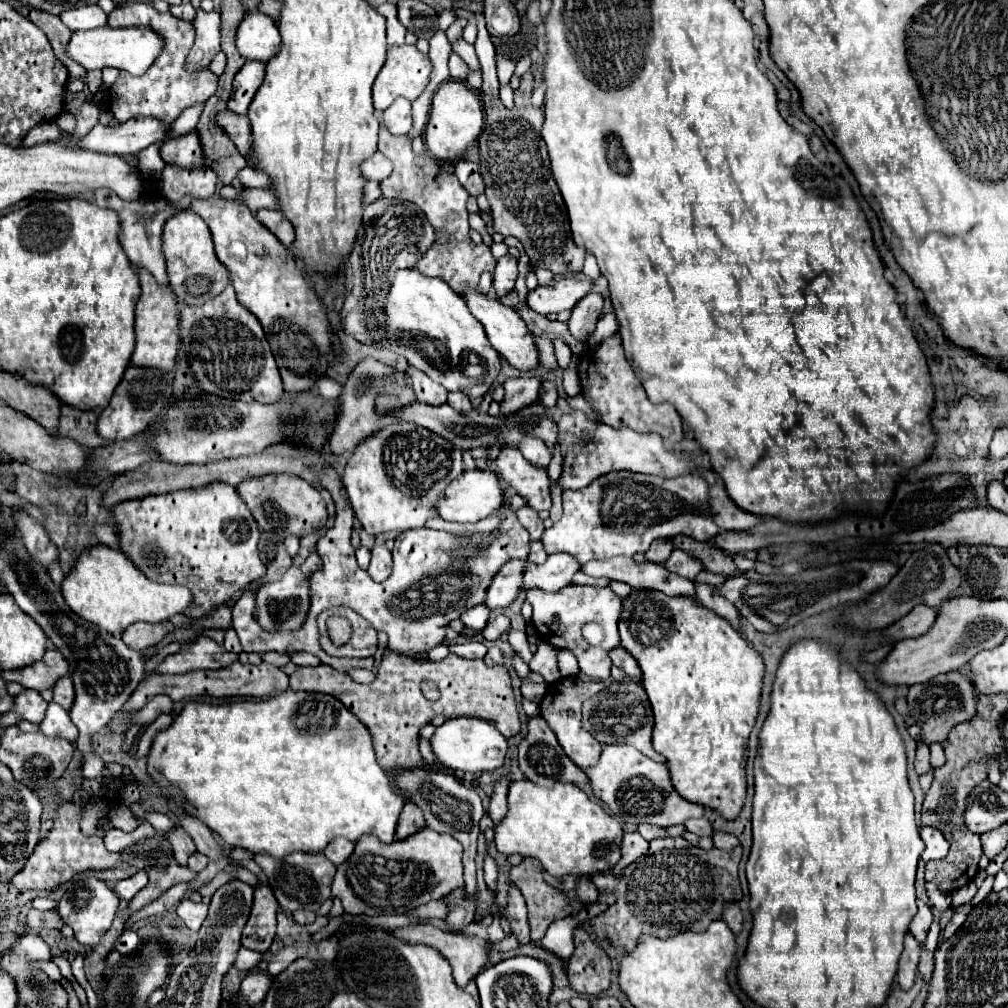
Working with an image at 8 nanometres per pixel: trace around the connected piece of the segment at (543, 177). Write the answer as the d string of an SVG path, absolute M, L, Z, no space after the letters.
M525 72L521 76L521 86L515 90L515 104L511 110L505 108L499 98L495 100L489 94L481 92L485 108L485 126L477 138L477 146L479 146L479 168L485 182L485 196L489 200L493 216L493 230L503 236L515 236L523 244L533 268L549 268L557 276L579 274L583 270L585 250L577 248L571 238L567 208L553 180L547 146L545 140L541 138L543 112L531 104L531 92L533 92L533 72Z

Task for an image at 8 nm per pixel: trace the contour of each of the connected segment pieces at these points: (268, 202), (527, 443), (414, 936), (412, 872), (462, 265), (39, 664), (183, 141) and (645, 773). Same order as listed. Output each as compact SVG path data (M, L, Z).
M247 188L243 190L241 196L233 198L237 204L243 204L247 206L251 212L257 212L261 208L277 208L277 198L275 198L275 192L273 190L267 190L267 188Z
M523 438L523 442L519 442L517 448L523 454L523 458L537 468L547 468L551 462L551 452L547 452L547 446L539 442L539 438Z
M417 924L417 926L405 926L405 928L395 928L391 930L391 934L403 942L411 942L411 944L425 944L425 946L431 946L435 948L453 968L453 980L459 988L465 988L469 980L473 980L485 966L487 958L489 958L489 952L485 948L485 942L479 940L479 938L473 938L473 936L465 936L465 934L455 934L455 932L443 932L435 926L429 926L429 924Z
M431 828L419 830L419 834L411 834L405 840L395 840L391 844L383 844L373 834L365 834L355 842L355 852L337 866L337 874L333 880L333 896L343 902L347 914L405 914L411 908L427 904L429 900L441 900L455 888L463 888L463 864L461 864L463 846L451 838L449 834L437 834Z
M385 126L379 130L379 152L391 158L393 174L391 178L381 182L381 190L385 198L399 198L417 204L427 216L429 224L437 230L437 244L441 248L429 248L427 254L419 260L417 270L423 276L443 278L457 294L465 294L469 288L477 288L479 276L483 272L493 272L497 260L493 258L489 246L473 244L469 238L469 222L467 222L467 190L459 184L455 174L447 174L427 152L417 156L411 148L411 140L407 136L393 136Z
M47 650L41 660L33 662L31 666L25 666L23 670L1 672L1 678L5 682L17 682L23 688L31 688L37 692L53 688L53 684L61 676L69 676L69 666L57 650Z
M189 132L179 138L169 138L161 144L159 154L163 162L175 164L181 168L195 168L203 166L203 156L199 148L199 136L195 132Z
M625 744L603 746L599 762L591 768L585 768L585 774L591 782L593 794L603 804L607 804L611 814L621 816L623 822L629 822L629 824L645 822L645 824L667 828L673 824L683 824L687 818L699 818L705 814L703 806L691 804L675 792L665 764L653 762L651 758L643 756L639 750L631 746L625 746Z

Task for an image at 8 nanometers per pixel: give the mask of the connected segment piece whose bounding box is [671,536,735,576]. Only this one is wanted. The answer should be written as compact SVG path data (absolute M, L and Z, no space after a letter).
M675 536L671 542L675 548L679 548L679 550L687 552L691 558L699 560L707 572L725 574L725 576L735 572L733 558L729 554L723 554L721 550L715 550L715 546L711 546L711 542L695 542L693 538L687 538L687 536Z

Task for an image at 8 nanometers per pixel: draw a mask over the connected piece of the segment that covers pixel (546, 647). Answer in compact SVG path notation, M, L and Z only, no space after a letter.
M539 642L539 650L535 652L533 660L529 662L529 670L539 672L547 684L561 680L561 674L557 668L557 648L547 642Z

